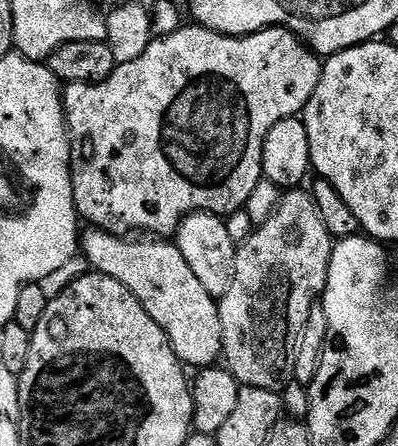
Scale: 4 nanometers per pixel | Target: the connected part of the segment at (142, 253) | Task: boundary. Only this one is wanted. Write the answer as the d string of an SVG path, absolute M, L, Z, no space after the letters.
M88 228L82 234L82 254L95 273L126 284L126 288L138 296L138 304L142 304L142 308L154 316L158 328L166 332L185 367L203 368L221 361L224 341L219 301L202 288L175 241L161 240L156 236L121 236Z

